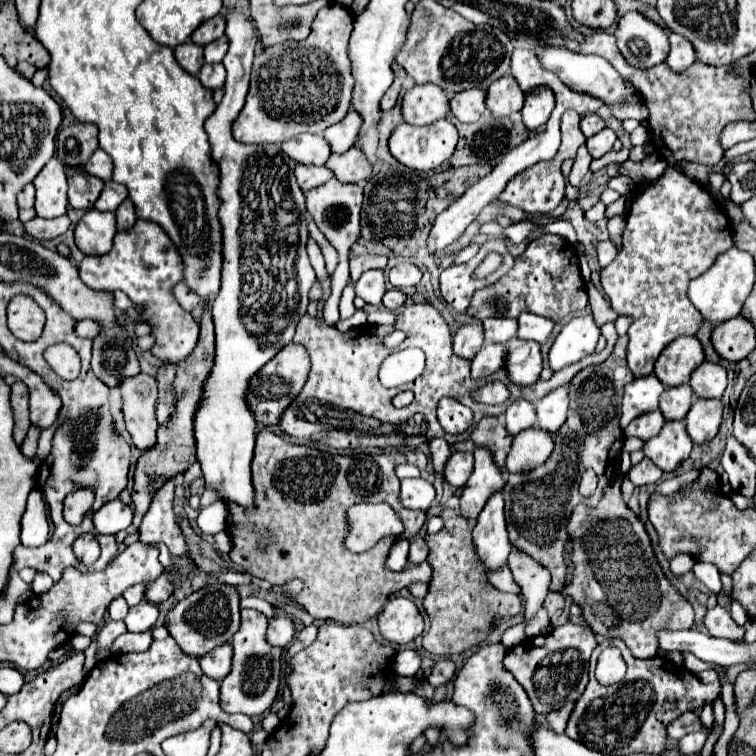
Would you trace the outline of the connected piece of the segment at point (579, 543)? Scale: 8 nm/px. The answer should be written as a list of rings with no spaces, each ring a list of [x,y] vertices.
[[[613,480],[605,488],[605,496],[599,506],[577,506],[569,518],[567,530],[573,542],[573,562],[575,574],[571,584],[567,586],[567,594],[583,608],[583,618],[587,626],[601,636],[621,638],[635,658],[651,658],[657,656],[657,636],[655,632],[661,626],[671,630],[687,630],[693,626],[693,608],[679,594],[679,590],[667,580],[663,568],[653,552],[651,538],[643,526],[643,522],[633,514],[621,498],[621,480]]]

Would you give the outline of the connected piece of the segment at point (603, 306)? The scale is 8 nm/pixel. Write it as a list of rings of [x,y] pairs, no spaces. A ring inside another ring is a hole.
[[[590,282],[587,287],[588,302],[591,306],[591,312],[593,312],[593,318],[595,318],[595,324],[597,326],[603,326],[607,322],[613,322],[617,318],[615,310],[609,306],[609,300],[605,300],[601,296],[601,292],[597,290],[592,282]]]

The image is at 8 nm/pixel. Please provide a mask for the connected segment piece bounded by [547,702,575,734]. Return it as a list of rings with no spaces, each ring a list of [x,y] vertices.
[[[567,702],[567,706],[561,706],[559,710],[553,710],[551,714],[547,714],[547,722],[553,732],[557,732],[557,734],[565,732],[565,726],[567,726],[567,720],[571,716],[573,706],[575,706],[575,702]]]

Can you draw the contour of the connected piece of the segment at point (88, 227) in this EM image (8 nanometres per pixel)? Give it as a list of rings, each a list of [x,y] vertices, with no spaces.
[[[91,208],[75,226],[75,244],[89,256],[101,256],[111,250],[115,232],[115,214]]]

